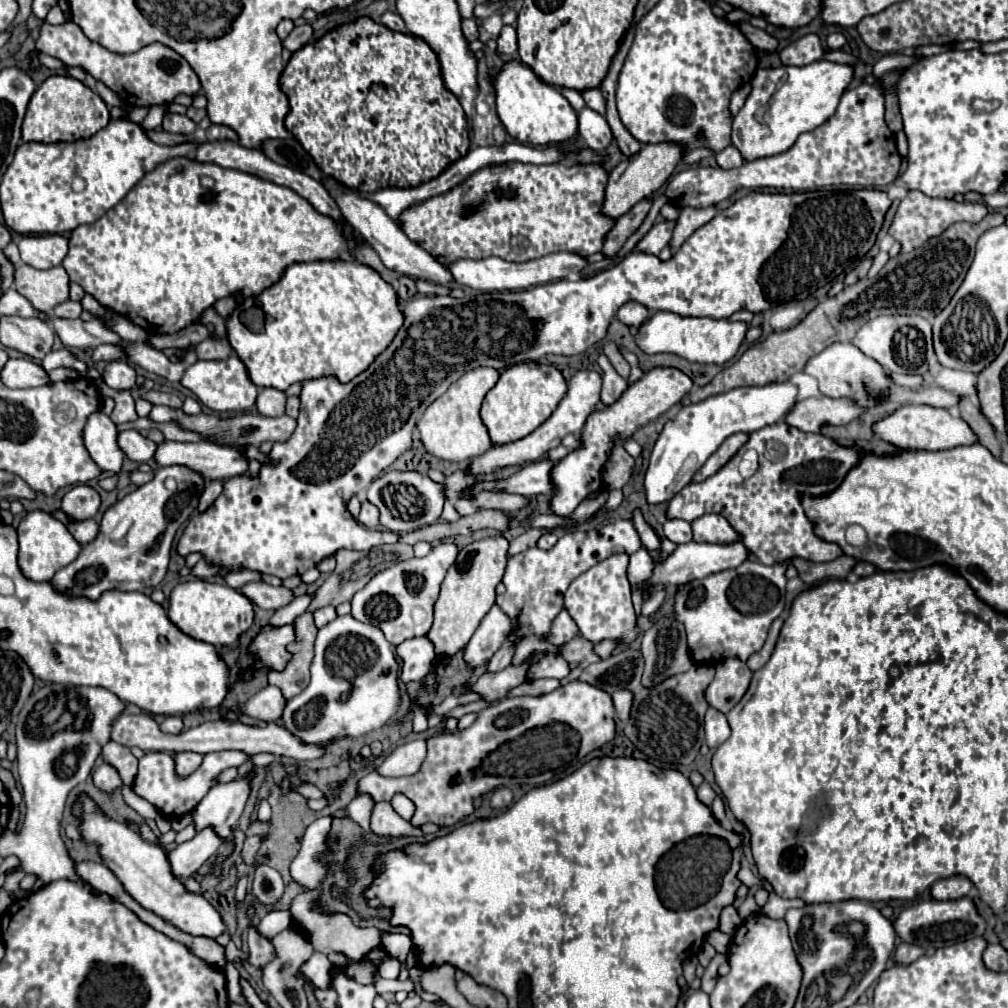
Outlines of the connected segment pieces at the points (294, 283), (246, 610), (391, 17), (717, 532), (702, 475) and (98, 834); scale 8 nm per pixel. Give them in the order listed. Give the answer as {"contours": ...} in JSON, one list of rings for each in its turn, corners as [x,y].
{"contours":[[[[334,260],[334,262],[300,262],[300,264],[292,264],[292,266],[288,266],[286,268],[286,272],[284,272],[284,276],[282,276],[282,280],[280,282],[276,282],[274,286],[270,286],[268,290],[264,290],[260,296],[256,297],[258,301],[258,305],[266,314],[266,318],[264,318],[264,332],[250,332],[244,324],[239,321],[239,312],[233,312],[230,315],[230,320],[226,322],[226,326],[228,326],[228,342],[230,342],[230,346],[236,350],[236,354],[242,358],[242,362],[246,364],[246,370],[248,370],[248,376],[250,376],[250,380],[258,386],[258,388],[264,388],[264,386],[268,386],[268,388],[276,388],[276,390],[286,390],[290,384],[294,384],[294,382],[304,382],[304,380],[314,380],[314,378],[322,378],[322,376],[336,376],[338,378],[338,382],[342,382],[342,384],[346,384],[346,382],[350,382],[352,378],[356,378],[358,374],[362,374],[388,346],[390,346],[390,342],[394,340],[394,336],[396,336],[396,332],[400,330],[400,326],[404,324],[404,312],[400,310],[400,304],[398,304],[398,296],[396,296],[396,292],[394,292],[394,288],[386,282],[386,280],[382,280],[382,276],[376,272],[376,270],[372,270],[370,266],[366,266],[366,264],[356,264],[356,262],[346,262],[346,260]]],[[[192,580],[178,584],[170,596],[168,618],[188,636],[214,644],[214,646],[230,646],[234,644],[254,622],[252,602],[238,590],[218,584]]],[[[384,12],[382,18],[380,18],[380,22],[382,22],[386,28],[394,30],[394,32],[404,32],[404,34],[408,32],[406,26],[404,26],[404,22],[402,22],[402,18],[400,18],[396,12]]],[[[706,514],[706,516],[696,518],[692,522],[692,530],[694,530],[694,540],[696,542],[724,544],[724,542],[740,540],[740,536],[736,534],[736,530],[720,514]]],[[[732,434],[730,438],[726,438],[726,440],[720,444],[720,448],[706,460],[706,464],[694,474],[692,482],[702,482],[702,480],[710,478],[712,474],[716,474],[716,472],[740,450],[740,446],[742,446],[746,440],[748,440],[748,434]]],[[[82,796],[82,798],[76,800],[74,814],[80,818],[82,838],[86,842],[96,842],[98,844],[104,864],[116,874],[116,878],[122,882],[124,890],[142,908],[154,912],[156,916],[164,918],[166,922],[170,922],[176,928],[180,928],[188,934],[194,934],[194,936],[218,938],[226,930],[226,926],[224,926],[220,914],[216,912],[216,908],[204,896],[188,892],[184,882],[178,880],[172,874],[166,854],[156,844],[150,844],[150,842],[142,840],[128,826],[106,818],[88,796]]]]}

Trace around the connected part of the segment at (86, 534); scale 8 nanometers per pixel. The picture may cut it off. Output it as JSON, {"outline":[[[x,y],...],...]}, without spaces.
{"outline":[[[54,510],[52,516],[54,516],[56,520],[60,520],[60,522],[68,528],[68,532],[70,532],[82,546],[88,544],[90,540],[94,540],[96,534],[98,534],[98,524],[96,524],[94,520],[70,520],[70,516],[64,514],[62,510]]]}

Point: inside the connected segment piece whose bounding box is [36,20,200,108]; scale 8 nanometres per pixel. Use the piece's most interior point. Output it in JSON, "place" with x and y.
{"place":[155,75]}

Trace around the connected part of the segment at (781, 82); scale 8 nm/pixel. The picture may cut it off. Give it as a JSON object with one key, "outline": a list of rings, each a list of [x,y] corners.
{"outline":[[[816,60],[806,66],[780,66],[758,70],[752,78],[752,92],[732,124],[732,144],[746,162],[776,156],[794,146],[800,134],[810,132],[834,116],[838,102],[854,78],[854,68],[830,60]]]}

